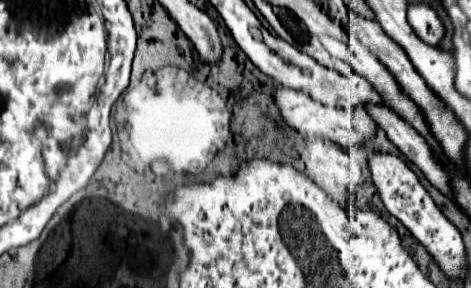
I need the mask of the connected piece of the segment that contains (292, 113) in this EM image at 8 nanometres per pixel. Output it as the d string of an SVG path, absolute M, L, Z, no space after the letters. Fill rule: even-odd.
M280 84L276 86L274 94L276 94L276 104L278 104L284 120L288 122L288 126L296 128L298 132L310 132L310 134L320 136L328 142L340 144L346 150L362 148L368 140L372 140L376 136L378 124L364 108L356 108L356 110L328 108L328 106L322 106L320 102L312 102L312 98L308 98L306 94L292 90L292 88L286 88L286 86L280 86Z

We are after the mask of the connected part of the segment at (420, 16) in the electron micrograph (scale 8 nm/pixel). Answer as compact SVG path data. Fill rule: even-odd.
M410 4L408 6L408 22L414 28L414 32L428 44L440 44L444 38L444 24L436 10L432 10L428 4Z

